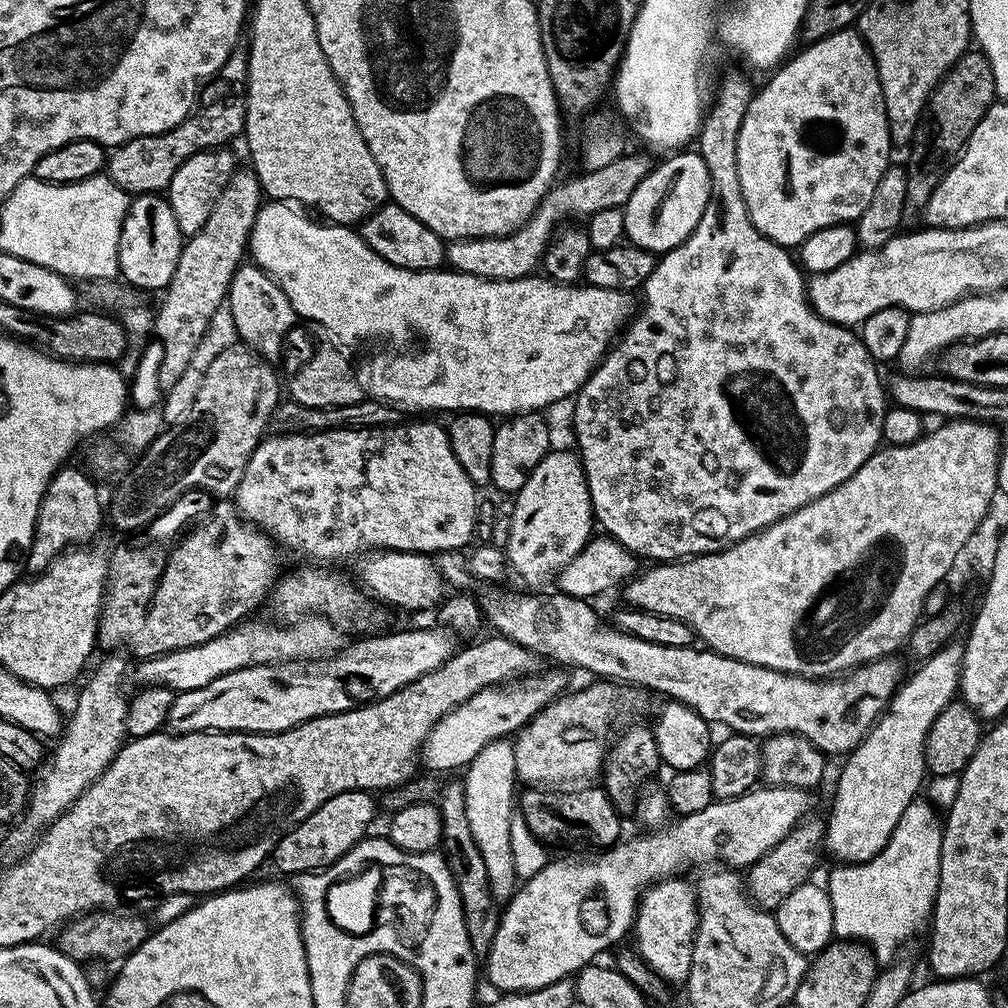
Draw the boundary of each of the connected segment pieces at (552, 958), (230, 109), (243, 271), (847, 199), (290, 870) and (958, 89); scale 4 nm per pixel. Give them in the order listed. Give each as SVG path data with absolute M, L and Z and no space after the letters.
M757 786L752 789L751 792L742 794L738 798L733 800L716 800L710 806L706 806L706 810L702 810L698 814L690 814L689 816L679 817L669 832L661 831L659 834L644 834L648 836L640 836L637 840L632 840L629 844L620 842L615 845L611 850L605 851L604 856L600 856L597 860L556 860L553 859L546 867L538 872L534 878L523 881L517 887L515 894L512 895L512 899L507 901L503 905L500 914L500 925L498 930L494 934L494 942L492 948L489 950L486 957L486 963L488 963L488 980L497 989L495 990L500 994L507 994L510 992L533 992L538 990L542 986L550 986L551 983L557 983L559 980L567 980L575 977L576 973L582 968L588 967L593 963L604 951L612 950L621 943L625 938L624 935L633 931L636 923L636 913L638 911L638 901L642 893L649 886L672 877L680 872L683 868L692 868L695 864L708 864L704 866L712 866L719 862L721 865L727 866L733 870L744 870L749 866L761 860L764 857L764 853L768 852L774 846L778 846L778 842L782 842L782 838L786 838L790 834L790 830L794 830L797 824L801 820L805 819L809 815L808 807L811 806L812 800L807 791L802 788L774 788L771 786Z
M238 46L231 52L224 65L220 67L219 80L220 89L217 90L216 96L210 97L204 105L201 103L199 106L193 107L188 117L178 126L158 134L139 136L133 140L128 140L125 144L117 144L107 153L106 174L119 188L133 197L142 196L145 192L163 193L170 186L170 178L174 178L174 174L178 174L178 166L182 166L182 162L186 162L186 158L211 148L222 148L231 145L231 140L235 136L237 139L243 133L244 123L246 122L246 85L248 83L247 47Z
M244 262L233 274L233 280L229 284L226 310L227 308L232 315L232 324L240 335L237 337L265 360L276 362L284 348L288 331L298 324L294 306L290 306L290 298L282 294L278 285L257 264Z
M843 28L841 32L835 32L821 40L811 41L804 47L808 48L802 49L800 53L797 51L791 58L785 59L769 75L773 76L769 78L768 85L761 92L759 89L753 95L750 106L742 118L742 130L738 130L738 182L742 182L742 198L746 202L750 222L754 222L754 226L766 238L789 250L795 249L803 240L810 238L810 234L826 226L855 222L866 210L866 206L870 206L870 198L874 198L874 190L878 190L878 182L882 182L882 174L890 167L891 160L888 159L894 151L886 118L886 102L882 94L876 63L872 52L868 49L868 43L860 37L859 31Z
M371 791L334 794L334 798L322 802L322 806L318 806L318 810L314 810L314 814L310 814L310 818L306 818L298 826L294 826L280 839L278 846L274 846L272 851L271 863L276 863L277 870L285 872L289 878L295 878L303 876L306 872L319 872L321 868L328 868L334 862L338 862L338 858L342 858L353 846L369 835L368 827L371 826L372 819L376 816L376 804L378 808L377 797L375 800L372 796L375 795Z
M979 50L965 52L952 70L941 78L940 85L930 94L928 105L920 115L916 135L907 149L905 225L915 225L912 223L923 217L924 208L930 202L930 194L938 190L942 178L964 151L970 134L974 134L974 126L982 122L986 110L996 99L990 62Z

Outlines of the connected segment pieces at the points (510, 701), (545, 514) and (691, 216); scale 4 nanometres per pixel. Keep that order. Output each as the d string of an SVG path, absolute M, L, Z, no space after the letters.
M548 672L545 676L536 675L530 674L525 678L517 679L511 686L482 690L474 694L474 698L462 702L450 714L442 717L424 739L423 767L425 764L432 772L452 772L455 768L466 769L471 760L488 743L519 733L543 708L569 687L567 678L560 672Z
M550 450L538 466L534 466L534 474L526 478L526 486L522 486L520 492L515 493L512 505L512 525L510 526L510 538L506 549L507 561L513 573L520 575L528 584L544 584L560 575L571 560L586 545L593 535L594 517L592 503L590 502L590 490L584 477L584 468L580 464L579 455L575 451L556 452Z
M680 150L669 156L672 157L657 163L648 176L638 182L634 194L630 194L623 207L625 237L653 254L663 254L680 245L694 226L698 226L698 218L702 218L702 210L706 210L706 202L710 198L710 170L706 170L706 162L702 162L699 151Z

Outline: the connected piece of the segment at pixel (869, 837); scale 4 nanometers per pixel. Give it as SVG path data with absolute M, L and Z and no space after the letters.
M953 642L923 661L917 667L920 669L896 689L887 710L864 741L847 753L845 760L848 761L836 780L832 813L826 816L824 826L823 847L836 862L847 866L873 860L890 842L894 826L898 826L898 818L902 818L906 806L921 795L926 780L924 747L927 735L938 714L957 699L963 660L963 647Z

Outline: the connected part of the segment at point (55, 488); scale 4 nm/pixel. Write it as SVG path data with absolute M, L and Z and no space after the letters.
M65 466L58 469L54 474L54 478L46 486L44 497L40 503L34 534L32 535L32 541L28 547L28 555L26 557L27 571L29 568L29 573L32 574L45 572L62 553L69 551L73 546L84 546L89 542L95 541L92 539L99 534L100 527L103 524L106 524L106 508L103 503L100 505L100 492L96 489L95 482L80 468Z

